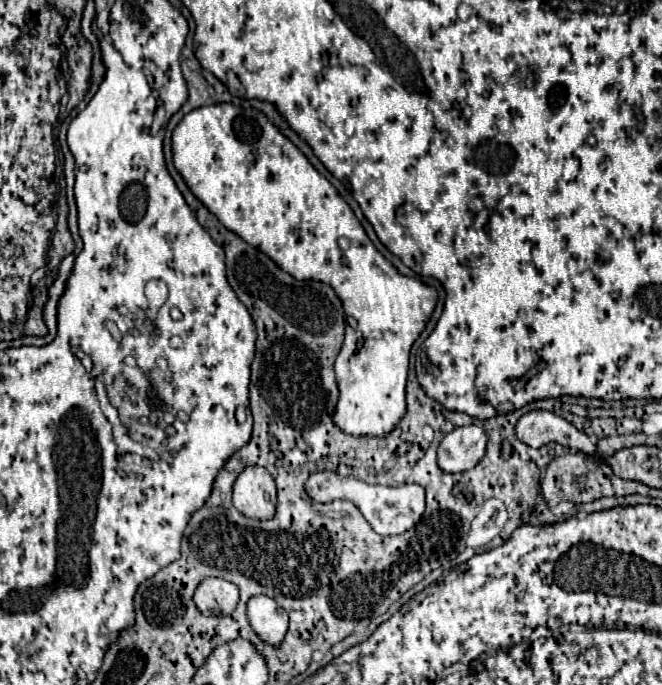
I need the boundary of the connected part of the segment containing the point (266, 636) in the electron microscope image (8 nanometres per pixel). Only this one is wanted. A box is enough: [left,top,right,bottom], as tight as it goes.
[248,595,288,643]

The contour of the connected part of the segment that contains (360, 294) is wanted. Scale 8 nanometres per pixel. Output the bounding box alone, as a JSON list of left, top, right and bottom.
[172,103,438,435]

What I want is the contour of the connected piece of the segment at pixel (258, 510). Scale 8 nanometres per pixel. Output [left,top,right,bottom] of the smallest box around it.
[234,465,276,519]

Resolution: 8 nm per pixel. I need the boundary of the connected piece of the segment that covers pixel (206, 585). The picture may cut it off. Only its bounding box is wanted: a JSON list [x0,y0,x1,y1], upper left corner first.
[194,577,238,615]

